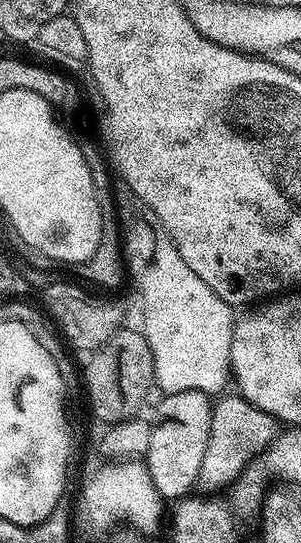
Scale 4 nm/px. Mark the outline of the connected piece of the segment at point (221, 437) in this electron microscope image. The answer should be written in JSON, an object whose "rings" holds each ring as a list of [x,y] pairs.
{"rings":[[[222,394],[213,403],[211,429],[207,437],[207,453],[203,457],[203,465],[199,465],[199,477],[197,478],[197,487],[205,490],[202,491],[205,493],[217,493],[213,491],[219,490],[220,487],[221,490],[228,488],[234,480],[242,478],[246,474],[245,466],[264,447],[266,450],[279,435],[277,419],[242,399],[240,394],[229,394]]]}

